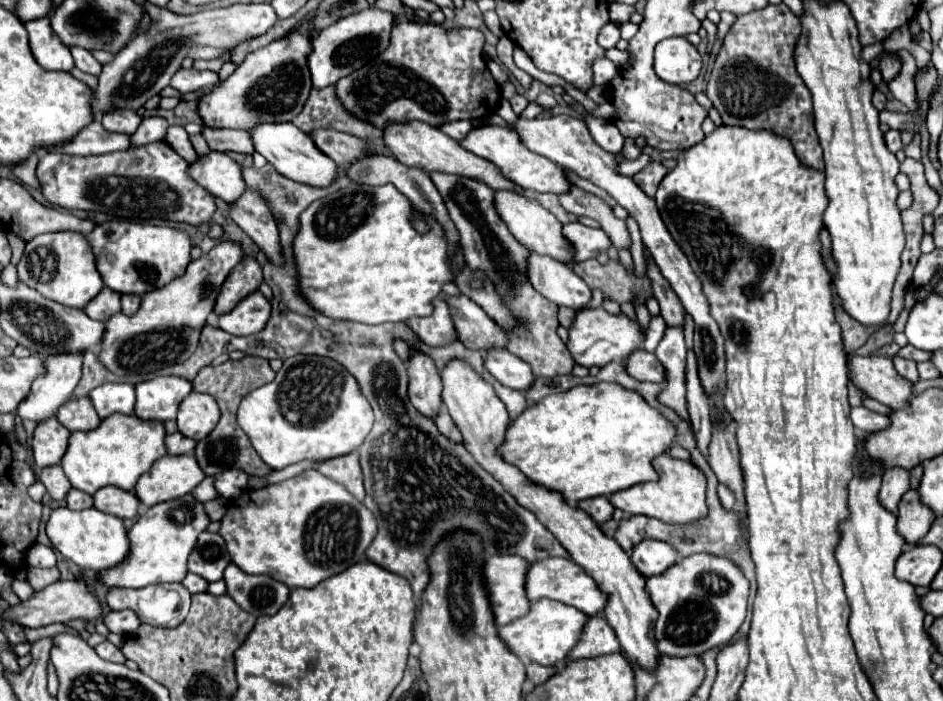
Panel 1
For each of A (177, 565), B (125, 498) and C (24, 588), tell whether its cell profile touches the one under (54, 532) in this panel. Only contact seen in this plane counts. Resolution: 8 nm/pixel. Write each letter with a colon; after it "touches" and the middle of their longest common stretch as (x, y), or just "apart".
A: touches (126, 556)
B: touches (108, 513)
C: apart

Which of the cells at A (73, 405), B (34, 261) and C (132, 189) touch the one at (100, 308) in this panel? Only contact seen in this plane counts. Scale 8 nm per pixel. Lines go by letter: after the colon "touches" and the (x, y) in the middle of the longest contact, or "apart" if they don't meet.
A: apart
B: touches (92, 298)
C: apart

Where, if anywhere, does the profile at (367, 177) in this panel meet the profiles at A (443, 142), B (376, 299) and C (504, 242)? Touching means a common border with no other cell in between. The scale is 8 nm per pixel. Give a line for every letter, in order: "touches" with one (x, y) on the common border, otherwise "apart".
A: touches (409, 165)
B: touches (412, 205)
C: touches (445, 207)

